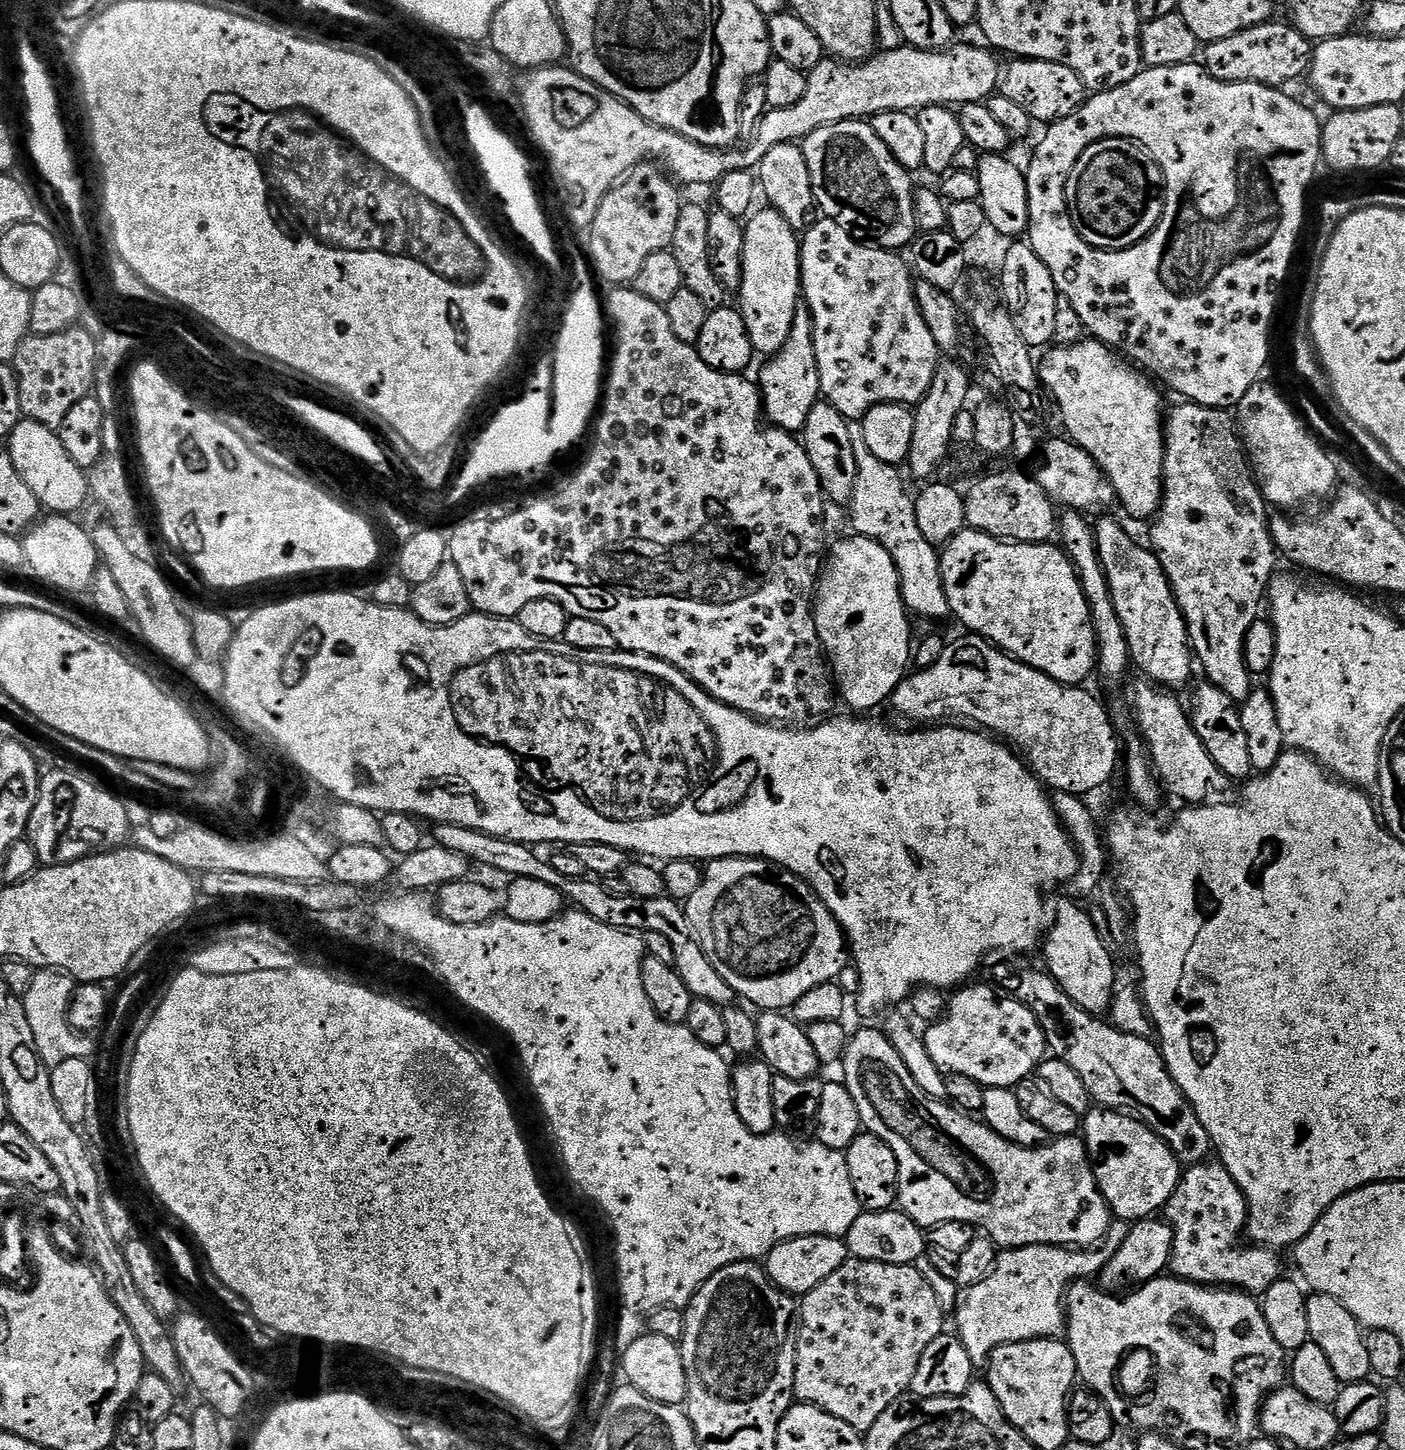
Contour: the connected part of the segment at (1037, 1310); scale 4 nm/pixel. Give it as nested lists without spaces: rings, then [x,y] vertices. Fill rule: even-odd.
[[[1113,1219],[1112,1227],[1095,1250],[1059,1248],[1053,1244],[1003,1249],[992,1271],[978,1283],[965,1287],[956,1304],[954,1332],[966,1346],[972,1365],[987,1365],[994,1350],[1007,1344],[1063,1337],[1069,1287],[1099,1274],[1118,1246],[1126,1242],[1129,1227],[1129,1221]]]

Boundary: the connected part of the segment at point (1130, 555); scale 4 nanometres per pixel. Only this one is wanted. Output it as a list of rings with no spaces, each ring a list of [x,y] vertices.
[[[1100,518],[1095,521],[1094,531],[1096,533],[1096,545],[1098,546],[1098,554],[1100,555],[1100,561],[1102,562],[1102,570],[1106,570],[1106,578],[1110,582],[1110,598],[1114,598],[1114,610],[1118,610],[1118,618],[1122,618],[1122,630],[1126,634],[1126,642],[1128,643],[1128,654],[1132,658],[1132,662],[1137,672],[1141,677],[1147,678],[1151,683],[1165,689],[1165,690],[1177,690],[1188,679],[1192,676],[1192,664],[1194,668],[1194,653],[1192,651],[1192,646],[1188,638],[1188,627],[1184,621],[1184,615],[1180,613],[1180,607],[1176,601],[1176,596],[1172,593],[1172,587],[1170,582],[1166,578],[1166,574],[1162,570],[1160,565],[1160,560],[1156,557],[1155,552],[1152,551],[1151,547],[1145,546],[1144,548],[1140,544],[1136,544],[1136,540],[1119,524],[1116,520],[1104,520],[1108,518]]]

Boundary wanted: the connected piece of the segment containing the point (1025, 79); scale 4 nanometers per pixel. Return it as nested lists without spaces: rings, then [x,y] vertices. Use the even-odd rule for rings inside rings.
[[[1012,58],[1007,61],[1002,72],[1002,79],[998,85],[999,95],[1010,98],[1010,102],[1022,106],[1026,114],[1033,122],[1039,122],[1047,126],[1056,120],[1066,118],[1074,114],[1084,104],[1086,89],[1082,78],[1070,70],[1070,66],[1062,66],[1058,62],[1046,62],[1045,60],[1026,60]]]

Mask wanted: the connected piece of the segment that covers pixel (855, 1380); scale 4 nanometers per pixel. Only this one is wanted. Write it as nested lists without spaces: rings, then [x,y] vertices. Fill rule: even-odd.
[[[850,1258],[826,1282],[802,1297],[798,1304],[794,1370],[794,1396],[799,1403],[813,1404],[854,1426],[856,1432],[867,1434],[889,1406],[911,1389],[914,1370],[918,1370],[926,1346],[946,1332],[940,1296],[916,1267],[915,1263],[887,1264]]]

